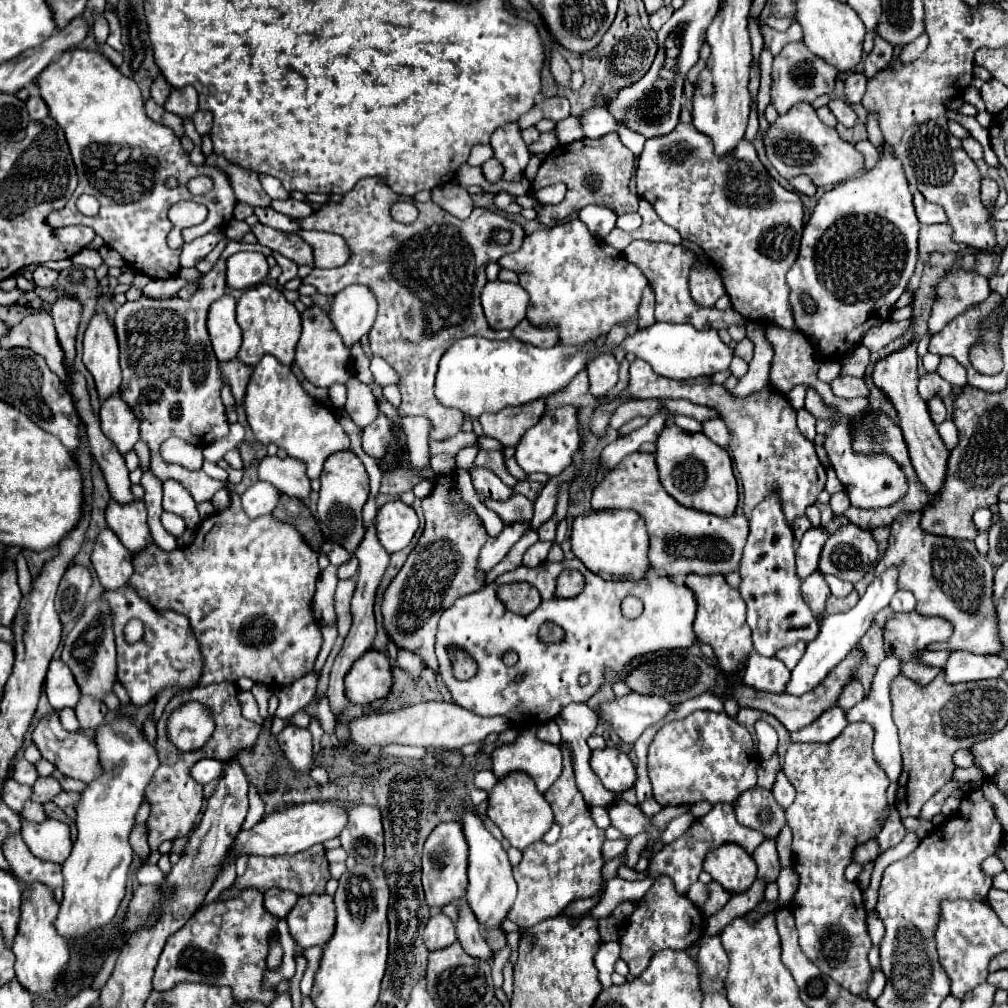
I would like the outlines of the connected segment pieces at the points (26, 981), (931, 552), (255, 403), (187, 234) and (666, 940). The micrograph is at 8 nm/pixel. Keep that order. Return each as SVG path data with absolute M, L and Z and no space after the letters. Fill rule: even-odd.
M27 884L23 888L23 900L21 900L21 916L17 924L17 936L13 944L13 952L17 956L15 962L15 974L19 982L31 992L45 998L55 996L55 978L65 968L65 962L69 960L69 948L67 940L59 936L55 930L55 918L59 912L59 902L53 896L53 890L45 884Z
M921 510L919 512L903 512L903 516L895 518L891 524L889 546L883 558L875 564L875 570L887 570L889 566L899 568L897 586L901 590L911 590L917 598L917 612L921 616L927 614L941 614L945 620L953 624L953 634L947 642L929 644L929 650L969 650L973 654L999 654L1001 642L997 636L997 618L995 618L995 604L993 604L993 566L987 556L979 554L975 544L969 540L955 540L955 538L941 538L925 534L919 528Z
M263 356L263 360L255 366L243 406L255 440L265 446L277 444L279 448L285 448L291 458L305 462L309 480L319 478L323 462L331 454L349 448L349 438L335 414L303 390L291 366L279 364L273 356Z
M81 48L65 50L37 76L37 86L43 102L49 108L49 116L65 132L79 174L79 186L73 192L73 198L63 210L51 212L47 216L47 224L53 228L73 224L91 226L95 234L105 240L105 246L117 250L137 272L143 272L149 278L171 278L181 268L181 248L167 246L167 234L173 228L167 212L175 202L195 200L205 204L209 210L203 224L183 230L183 242L193 242L213 228L223 228L231 220L235 194L229 178L221 170L209 168L207 164L193 166L173 130L147 118L137 84L123 76L103 54ZM169 176L179 180L177 188L165 186ZM195 176L209 176L213 180L213 190L193 196L187 190L187 182ZM81 194L91 194L99 200L101 208L97 216L89 218L79 214L75 202Z
M659 876L651 890L645 894L643 904L633 912L625 924L625 934L621 936L621 958L627 962L633 976L639 976L655 952L665 948L689 948L695 944L705 930L705 918L701 910L687 898L675 892L673 880Z

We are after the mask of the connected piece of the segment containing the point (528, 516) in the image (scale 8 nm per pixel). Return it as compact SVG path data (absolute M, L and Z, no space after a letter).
M513 494L509 500L485 500L485 506L499 514L505 524L518 520L530 521L533 517L533 502L523 494Z

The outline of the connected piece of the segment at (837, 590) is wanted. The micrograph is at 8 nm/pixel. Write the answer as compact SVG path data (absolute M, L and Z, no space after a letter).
M825 576L825 580L827 580L833 596L837 596L837 598L843 598L843 596L847 596L847 594L853 592L853 584L851 584L851 582L839 580L839 578L835 578L835 576Z

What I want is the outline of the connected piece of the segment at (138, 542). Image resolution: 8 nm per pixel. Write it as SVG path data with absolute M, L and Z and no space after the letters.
M109 500L105 508L107 526L119 536L119 540L131 550L137 552L151 544L151 534L147 528L147 512L141 500L133 500L129 504L119 504L117 500Z

